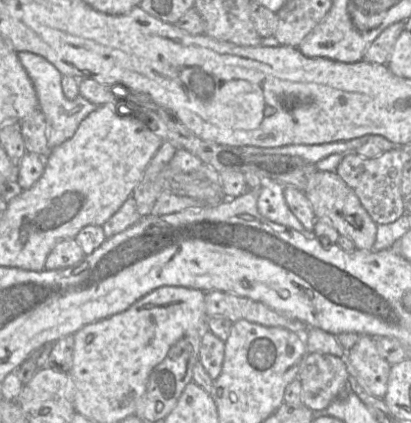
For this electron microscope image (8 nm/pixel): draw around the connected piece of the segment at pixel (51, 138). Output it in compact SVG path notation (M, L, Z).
M28 51L17 52L17 56L33 83L39 109L45 116L48 133L48 148L50 151L71 138L81 121L95 110L97 105L89 102L80 94L75 99L67 99L63 94L61 86L62 73L44 57Z

